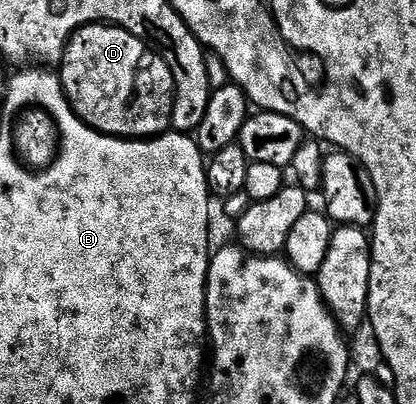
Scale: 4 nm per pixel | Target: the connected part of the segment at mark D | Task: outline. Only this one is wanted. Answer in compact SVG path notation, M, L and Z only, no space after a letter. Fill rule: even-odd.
M94 23L92 25L82 26L78 29L70 38L70 41L67 42L65 56L60 63L60 77L62 79L63 90L75 114L78 115L87 126L100 131L102 134L127 140L145 140L147 138L159 137L167 133L173 125L174 97L176 95L175 78L172 76L171 69L166 59L156 50L146 45L145 42L139 40L138 37L132 36L130 32L122 27L112 26L109 23Z

